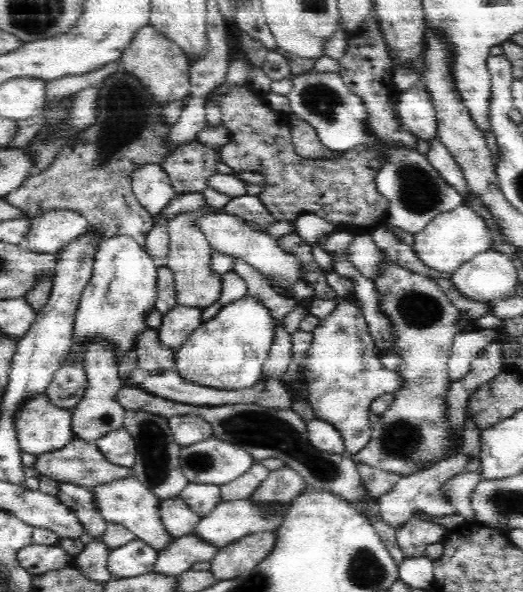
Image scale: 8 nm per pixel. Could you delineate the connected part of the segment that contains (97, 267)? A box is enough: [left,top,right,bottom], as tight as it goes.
[66,235,158,361]

